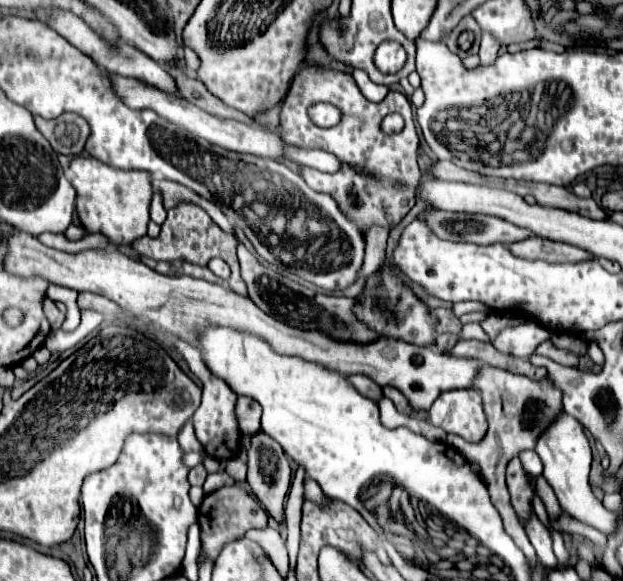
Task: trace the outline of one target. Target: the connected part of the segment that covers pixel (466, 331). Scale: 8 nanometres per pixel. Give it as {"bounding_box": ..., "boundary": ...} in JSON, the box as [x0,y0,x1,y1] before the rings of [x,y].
{"bounding_box":[463,323,491,341],"boundary":[[[467,323],[463,325],[463,337],[465,339],[479,339],[479,341],[491,341],[489,335],[479,327],[479,323]]]}

